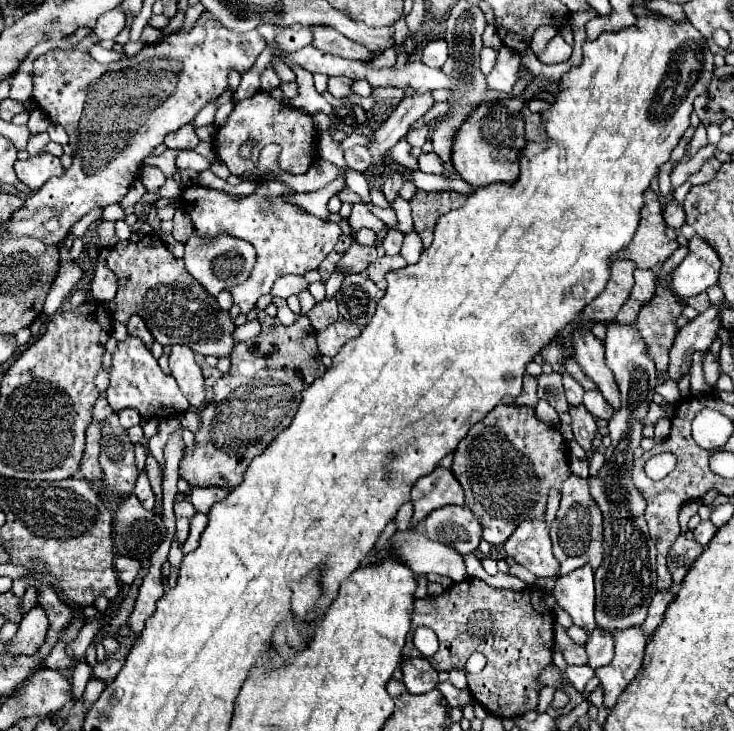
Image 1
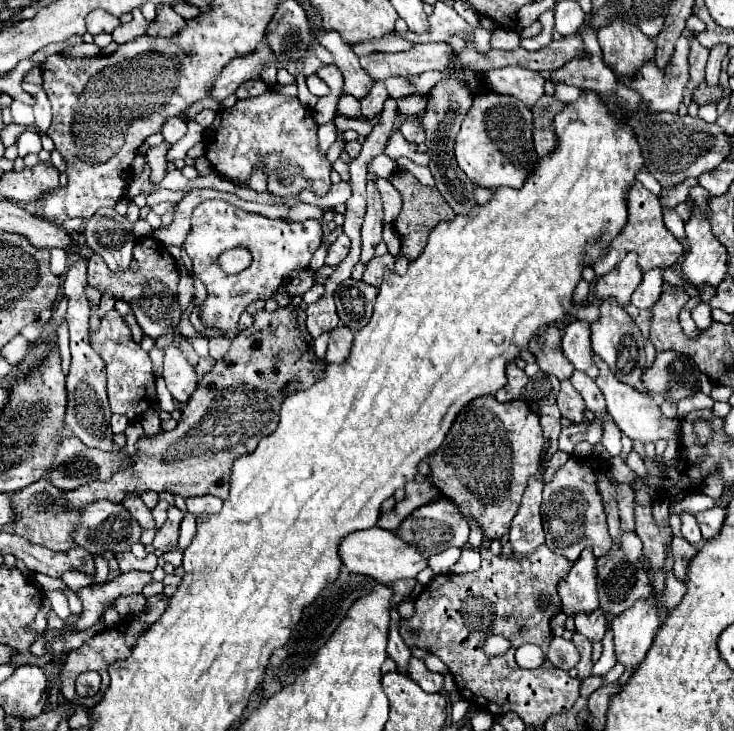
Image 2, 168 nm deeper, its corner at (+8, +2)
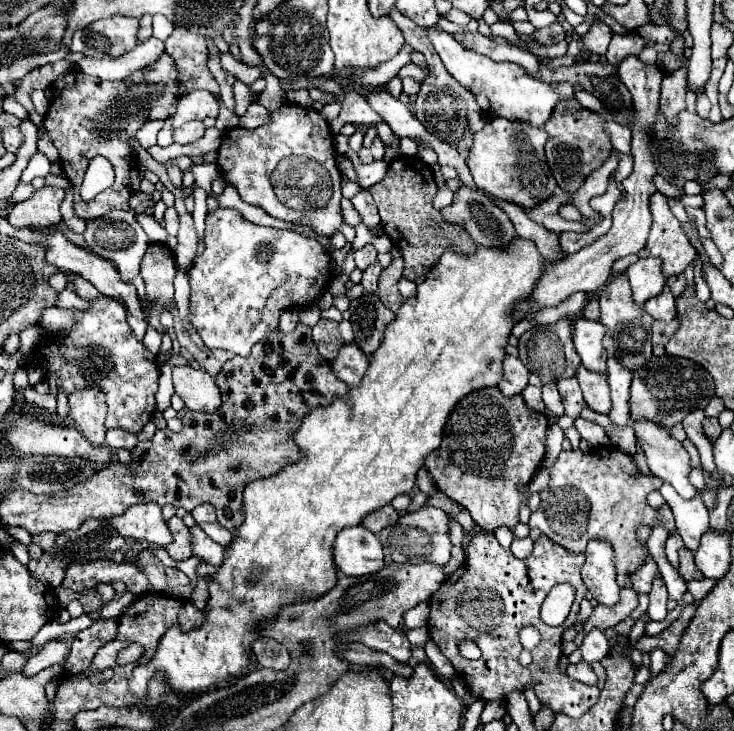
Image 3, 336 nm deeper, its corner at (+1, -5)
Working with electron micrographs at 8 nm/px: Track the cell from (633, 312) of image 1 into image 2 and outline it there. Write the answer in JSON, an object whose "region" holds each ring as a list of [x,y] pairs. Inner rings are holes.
{"region":[[[628,303],[626,305],[626,313],[630,313],[632,315],[632,319],[634,319],[634,323],[640,327],[640,331],[646,335],[646,339],[648,339],[648,323],[650,323],[650,313],[648,311],[640,311],[640,309],[636,309],[632,303]]]}

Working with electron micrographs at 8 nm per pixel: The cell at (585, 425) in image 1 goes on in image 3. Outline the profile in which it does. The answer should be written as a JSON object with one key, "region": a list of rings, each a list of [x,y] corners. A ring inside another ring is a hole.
{"region":[[[565,378],[565,380],[559,380],[557,382],[557,390],[563,398],[563,406],[565,406],[565,414],[571,416],[571,418],[577,418],[579,412],[583,410],[585,406],[585,400],[583,400],[583,394],[581,394],[581,388],[579,388],[579,382],[577,378]]]}

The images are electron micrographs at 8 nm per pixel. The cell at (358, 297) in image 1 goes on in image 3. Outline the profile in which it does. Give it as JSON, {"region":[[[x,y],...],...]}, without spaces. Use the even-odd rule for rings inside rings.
{"region":[[[363,292],[359,298],[351,300],[349,306],[351,312],[351,324],[355,332],[355,344],[371,356],[383,338],[383,332],[389,322],[395,320],[395,314],[375,296],[369,292]]]}

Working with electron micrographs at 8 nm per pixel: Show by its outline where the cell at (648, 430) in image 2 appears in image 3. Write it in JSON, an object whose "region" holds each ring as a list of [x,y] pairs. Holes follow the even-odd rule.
{"region":[[[649,420],[633,422],[633,430],[637,436],[637,444],[647,456],[651,474],[671,484],[685,500],[697,496],[697,488],[689,482],[689,454],[685,452],[681,442],[671,438],[665,428]]]}

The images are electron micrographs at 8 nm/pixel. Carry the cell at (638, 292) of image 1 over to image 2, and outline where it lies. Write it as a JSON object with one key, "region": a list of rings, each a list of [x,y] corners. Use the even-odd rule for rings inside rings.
{"region":[[[650,269],[642,273],[642,281],[636,293],[632,295],[630,303],[636,305],[638,309],[650,309],[658,301],[660,293],[662,293],[662,273],[660,269]]]}

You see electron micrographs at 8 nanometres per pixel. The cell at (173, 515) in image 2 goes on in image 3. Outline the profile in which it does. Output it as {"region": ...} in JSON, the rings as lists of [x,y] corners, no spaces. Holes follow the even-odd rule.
{"region":[[[173,516],[167,524],[169,524],[171,534],[173,534],[173,542],[167,546],[169,556],[175,562],[191,558],[193,552],[191,552],[191,532],[189,532],[189,528],[183,524],[183,520],[179,516]]]}

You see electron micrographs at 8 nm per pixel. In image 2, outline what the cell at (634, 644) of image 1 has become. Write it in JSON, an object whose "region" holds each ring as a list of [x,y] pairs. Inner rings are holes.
{"region":[[[654,597],[648,601],[636,601],[626,613],[620,613],[608,621],[608,629],[614,635],[616,661],[634,671],[646,657],[656,629],[660,625]]]}

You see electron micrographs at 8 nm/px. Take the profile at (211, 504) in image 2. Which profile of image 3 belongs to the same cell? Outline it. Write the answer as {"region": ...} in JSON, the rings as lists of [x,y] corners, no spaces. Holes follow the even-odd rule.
{"region":[[[199,504],[197,508],[191,510],[191,516],[195,518],[197,524],[201,524],[201,522],[215,522],[215,508],[211,504]]]}

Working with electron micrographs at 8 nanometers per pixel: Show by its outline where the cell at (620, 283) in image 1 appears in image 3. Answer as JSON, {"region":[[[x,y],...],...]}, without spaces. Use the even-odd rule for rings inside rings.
{"region":[[[639,258],[625,270],[625,274],[629,276],[633,300],[637,304],[645,304],[645,300],[661,294],[667,280],[661,272],[661,260],[657,258]]]}

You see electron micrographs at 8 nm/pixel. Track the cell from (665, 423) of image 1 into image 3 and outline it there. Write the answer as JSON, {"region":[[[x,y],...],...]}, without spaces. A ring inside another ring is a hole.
{"region":[[[663,484],[659,492],[661,492],[661,496],[665,498],[665,502],[673,510],[675,526],[677,526],[679,536],[683,538],[685,548],[689,548],[691,552],[695,552],[701,536],[709,530],[709,514],[707,514],[707,508],[703,506],[701,492],[693,500],[683,500],[673,490],[671,484]]]}

